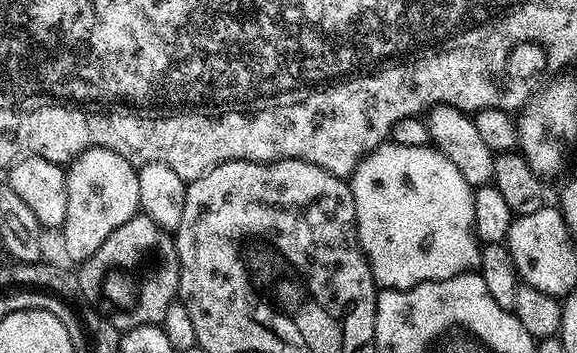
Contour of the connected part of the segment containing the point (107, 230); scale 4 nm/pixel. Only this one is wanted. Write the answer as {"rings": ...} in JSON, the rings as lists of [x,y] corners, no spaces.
{"rings":[[[92,147],[67,164],[66,221],[62,234],[64,251],[76,265],[83,265],[118,225],[126,225],[140,211],[136,172],[134,164],[109,147]]]}

